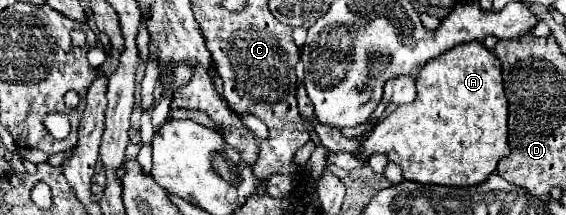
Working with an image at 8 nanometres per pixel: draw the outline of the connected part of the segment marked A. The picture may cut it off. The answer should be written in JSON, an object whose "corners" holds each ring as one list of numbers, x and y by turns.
{"corners":[[482,42,458,44,456,48,444,52,426,62,416,78,418,96,412,104,398,106,388,114,370,138,364,140,360,150,354,154,358,160,368,162,372,154,384,154,390,162,402,168,402,176,418,184,442,184,442,186,476,186,482,184,494,170,500,158,508,156,508,102,502,88,500,60,482,46]]}

